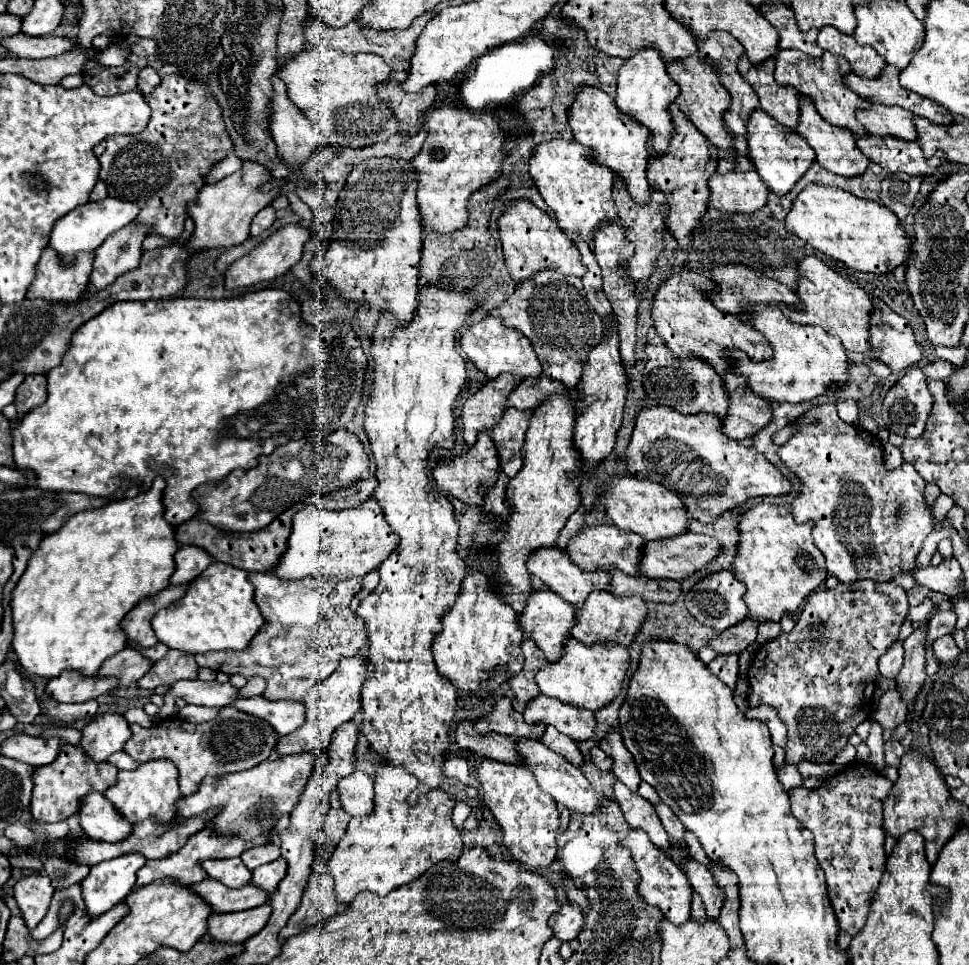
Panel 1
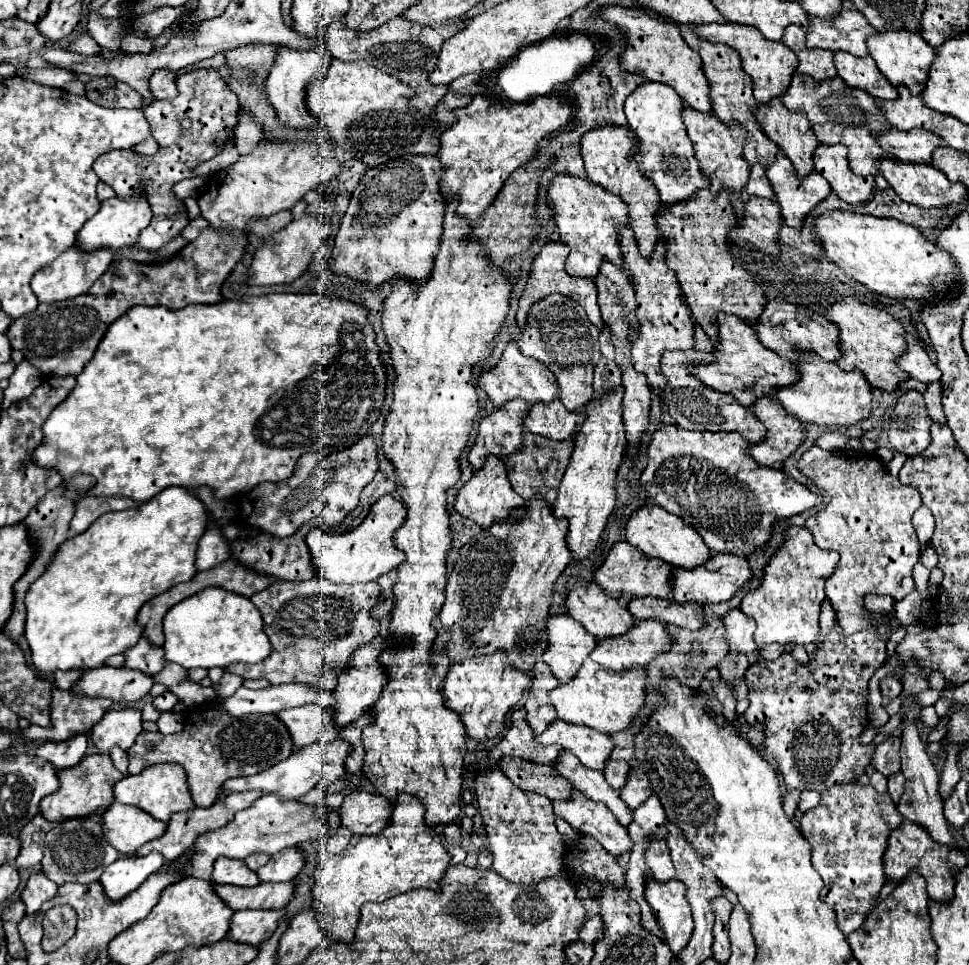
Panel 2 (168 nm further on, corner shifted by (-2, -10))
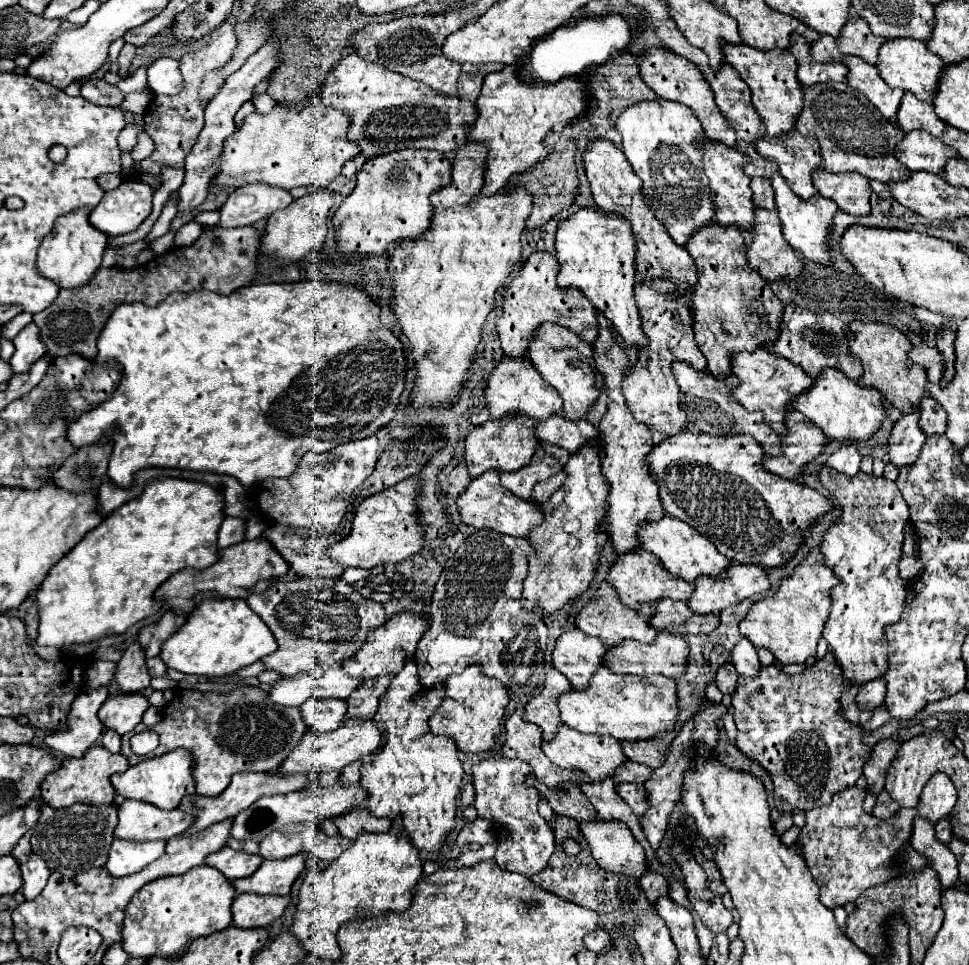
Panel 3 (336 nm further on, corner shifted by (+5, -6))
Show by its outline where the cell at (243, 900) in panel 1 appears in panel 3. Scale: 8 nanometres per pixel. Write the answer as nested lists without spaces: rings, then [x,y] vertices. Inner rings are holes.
[[[306,852],[296,854],[294,858],[284,858],[284,862],[262,862],[262,866],[248,878],[232,882],[236,894],[274,894],[288,896],[294,880],[304,870],[308,860]]]

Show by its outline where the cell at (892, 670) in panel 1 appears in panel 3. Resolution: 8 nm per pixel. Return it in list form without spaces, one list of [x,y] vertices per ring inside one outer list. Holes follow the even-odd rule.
[[[876,678],[870,680],[862,686],[862,690],[856,696],[856,702],[860,706],[860,710],[872,710],[876,706],[880,706],[886,698],[886,682],[884,678]]]

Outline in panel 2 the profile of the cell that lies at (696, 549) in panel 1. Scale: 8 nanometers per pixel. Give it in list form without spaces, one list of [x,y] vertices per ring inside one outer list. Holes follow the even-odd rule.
[[[717,554],[695,570],[673,570],[673,600],[679,604],[697,602],[697,604],[719,604],[733,598],[733,594],[743,588],[753,576],[749,562],[743,556],[735,554]]]

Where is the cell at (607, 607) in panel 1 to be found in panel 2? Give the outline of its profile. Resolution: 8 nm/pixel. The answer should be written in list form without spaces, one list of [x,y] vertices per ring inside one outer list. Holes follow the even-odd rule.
[[[637,620],[635,626],[625,636],[603,640],[591,652],[591,660],[595,660],[597,664],[601,664],[607,670],[631,670],[635,666],[645,668],[655,656],[665,654],[667,650],[671,650],[671,634],[667,634],[665,626],[655,620]]]

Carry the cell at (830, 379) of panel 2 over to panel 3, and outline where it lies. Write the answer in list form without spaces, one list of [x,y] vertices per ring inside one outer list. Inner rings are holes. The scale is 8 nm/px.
[[[824,368],[808,390],[804,390],[796,398],[792,398],[790,406],[794,410],[802,412],[828,438],[858,442],[858,440],[870,438],[880,428],[880,422],[884,418],[884,406],[880,400],[882,400],[882,396],[876,388],[858,386],[854,380],[850,380],[840,370]]]

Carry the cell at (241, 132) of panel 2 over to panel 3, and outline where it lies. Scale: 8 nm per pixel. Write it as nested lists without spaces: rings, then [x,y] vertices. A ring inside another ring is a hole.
[[[260,94],[260,96],[256,96],[254,98],[254,106],[256,106],[256,112],[268,112],[268,110],[272,110],[274,108],[274,100],[268,96],[268,94]]]

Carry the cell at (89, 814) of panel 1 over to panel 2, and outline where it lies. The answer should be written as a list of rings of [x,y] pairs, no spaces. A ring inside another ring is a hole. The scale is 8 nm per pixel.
[[[113,802],[103,816],[103,834],[121,854],[133,854],[149,840],[163,836],[163,830],[167,830],[165,822],[121,802]]]

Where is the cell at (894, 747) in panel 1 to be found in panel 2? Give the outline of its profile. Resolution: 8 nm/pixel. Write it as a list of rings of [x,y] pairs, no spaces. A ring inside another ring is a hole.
[[[899,772],[899,774],[893,774],[893,776],[889,778],[889,796],[891,796],[893,804],[899,802],[901,794],[903,794],[903,786],[905,786],[905,778],[903,778],[901,772]]]

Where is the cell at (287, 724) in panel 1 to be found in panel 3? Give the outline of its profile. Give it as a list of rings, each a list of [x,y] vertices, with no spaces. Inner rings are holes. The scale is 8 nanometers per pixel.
[[[314,698],[300,706],[302,718],[314,732],[332,732],[342,726],[346,702],[340,698]]]

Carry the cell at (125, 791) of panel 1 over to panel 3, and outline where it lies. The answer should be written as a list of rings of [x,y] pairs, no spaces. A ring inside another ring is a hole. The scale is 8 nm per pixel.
[[[172,750],[164,756],[146,758],[136,766],[130,766],[122,774],[114,774],[112,786],[118,796],[122,798],[134,798],[148,802],[160,810],[174,810],[184,796],[194,794],[194,780],[192,780],[192,756],[188,756],[186,750]]]

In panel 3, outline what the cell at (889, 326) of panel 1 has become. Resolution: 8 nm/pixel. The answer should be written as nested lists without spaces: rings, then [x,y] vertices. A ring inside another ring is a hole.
[[[914,346],[908,352],[908,358],[926,370],[926,376],[932,384],[940,382],[940,374],[944,372],[944,362],[942,362],[942,354],[936,348]]]

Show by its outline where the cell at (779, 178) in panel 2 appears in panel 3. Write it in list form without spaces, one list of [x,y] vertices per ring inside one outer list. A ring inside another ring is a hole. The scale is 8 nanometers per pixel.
[[[776,172],[772,174],[772,188],[776,192],[776,210],[780,214],[780,220],[782,220],[782,232],[784,232],[784,238],[786,242],[802,252],[804,258],[812,260],[812,262],[820,262],[822,266],[828,266],[830,264],[830,256],[828,256],[828,226],[832,224],[832,216],[834,216],[834,210],[838,208],[836,202],[832,198],[824,198],[822,194],[816,194],[808,200],[796,196],[790,186],[786,184],[786,180]]]

